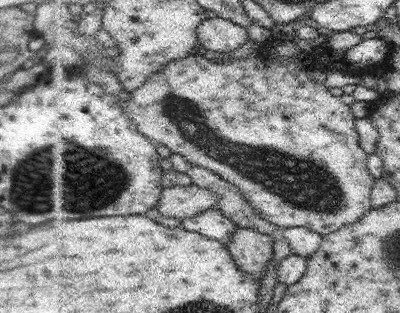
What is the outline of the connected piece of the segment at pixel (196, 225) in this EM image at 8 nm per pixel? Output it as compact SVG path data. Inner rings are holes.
M217 206L197 216L186 218L183 225L193 232L209 234L211 238L223 241L227 246L240 227L238 222L229 218L229 216L217 208Z

